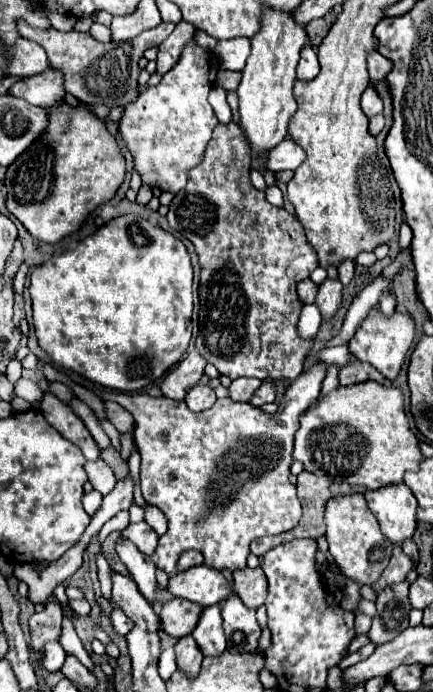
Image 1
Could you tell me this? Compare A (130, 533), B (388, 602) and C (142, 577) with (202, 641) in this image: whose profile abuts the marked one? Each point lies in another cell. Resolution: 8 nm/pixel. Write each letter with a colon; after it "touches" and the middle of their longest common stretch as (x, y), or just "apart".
A: apart
B: apart
C: apart

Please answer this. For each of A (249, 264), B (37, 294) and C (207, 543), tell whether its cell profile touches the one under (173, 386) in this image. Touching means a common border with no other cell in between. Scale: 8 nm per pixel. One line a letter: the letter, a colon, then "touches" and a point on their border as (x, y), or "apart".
A: touches (201, 355)
B: touches (172, 367)
C: touches (172, 398)

